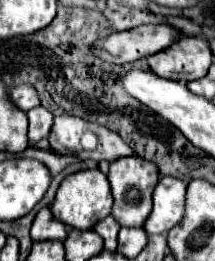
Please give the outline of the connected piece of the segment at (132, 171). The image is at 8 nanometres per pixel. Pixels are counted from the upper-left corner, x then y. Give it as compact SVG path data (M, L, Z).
M128 156L128 158L118 158L116 162L110 164L108 172L108 182L112 186L112 196L114 196L114 206L112 206L112 216L120 222L120 226L136 228L144 226L144 220L148 218L152 210L152 190L158 182L158 170L154 162L148 162L140 156Z

